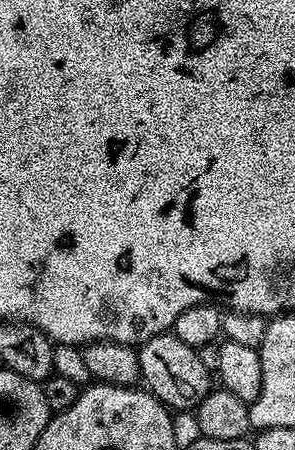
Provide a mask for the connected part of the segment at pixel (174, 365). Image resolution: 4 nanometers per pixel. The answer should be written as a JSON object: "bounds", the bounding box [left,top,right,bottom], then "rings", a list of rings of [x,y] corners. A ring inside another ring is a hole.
{"bounds":[138,333,214,412],"rings":[[[173,333],[155,335],[139,344],[138,358],[143,386],[173,412],[195,412],[196,406],[214,390],[213,372],[208,371],[206,365],[202,365],[196,348],[186,345]]]}

